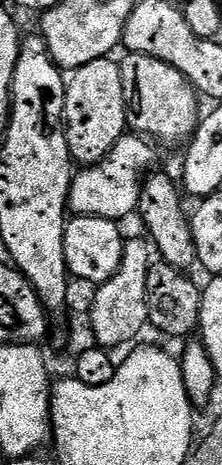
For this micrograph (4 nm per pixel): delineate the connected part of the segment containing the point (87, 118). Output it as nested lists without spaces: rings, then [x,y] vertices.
[[[105,57],[98,61],[90,61],[90,65],[82,65],[71,72],[64,88],[64,129],[73,164],[81,168],[101,163],[110,153],[110,149],[114,149],[114,145],[129,130],[126,97],[122,97],[122,73],[120,64],[115,58]]]

